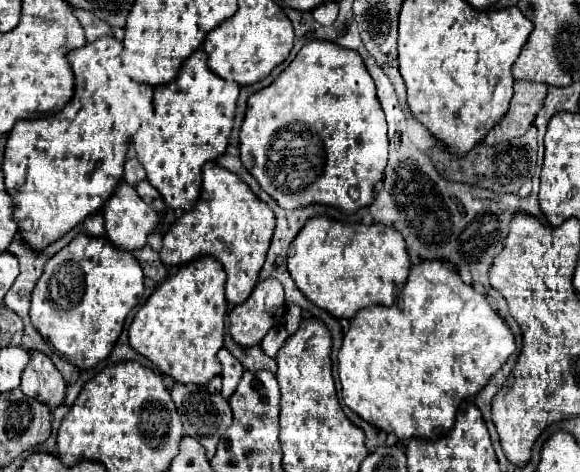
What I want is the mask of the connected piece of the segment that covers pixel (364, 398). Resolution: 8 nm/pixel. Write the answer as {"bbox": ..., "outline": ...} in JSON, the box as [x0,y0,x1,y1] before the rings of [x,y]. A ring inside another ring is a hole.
{"bbox":[339,259,513,439],"outline":[[[439,259],[421,261],[411,267],[407,283],[393,305],[369,305],[349,321],[349,331],[339,351],[341,399],[361,419],[377,429],[395,433],[399,439],[437,439],[453,427],[457,405],[473,397],[513,351],[513,333],[489,305],[485,293],[463,283],[451,263]]]}

